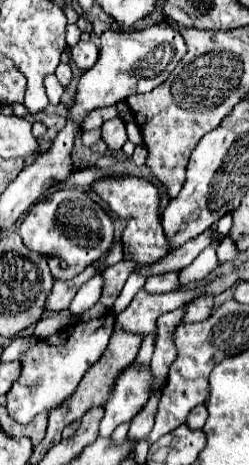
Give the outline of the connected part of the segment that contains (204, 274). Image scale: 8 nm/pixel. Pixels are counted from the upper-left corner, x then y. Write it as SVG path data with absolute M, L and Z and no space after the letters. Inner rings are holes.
M206 247L192 265L188 265L182 273L179 273L179 281L182 287L192 282L200 282L208 277L208 273L218 267L218 259L216 259L216 249L214 247Z

